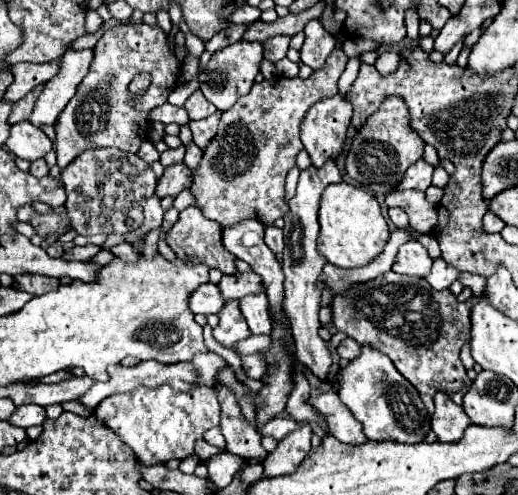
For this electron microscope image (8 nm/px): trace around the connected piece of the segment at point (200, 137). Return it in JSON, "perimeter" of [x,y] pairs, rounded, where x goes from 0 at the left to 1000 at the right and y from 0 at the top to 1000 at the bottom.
{"perimeter":[[[419,224],[415,232],[400,236],[400,240],[384,240],[384,244],[365,244],[365,261],[373,269],[373,285],[384,301],[396,301],[396,293],[403,293],[403,285],[415,277],[419,265],[419,248],[423,248],[427,228]]]}

